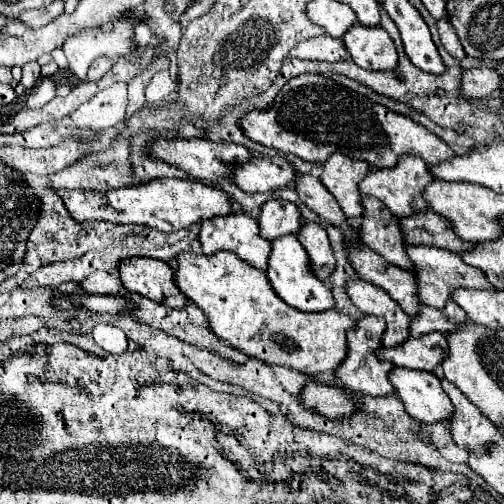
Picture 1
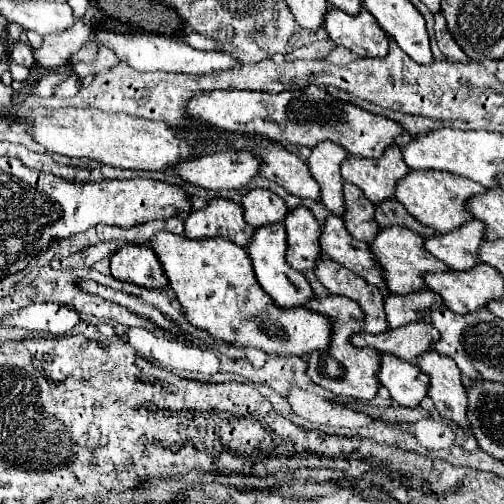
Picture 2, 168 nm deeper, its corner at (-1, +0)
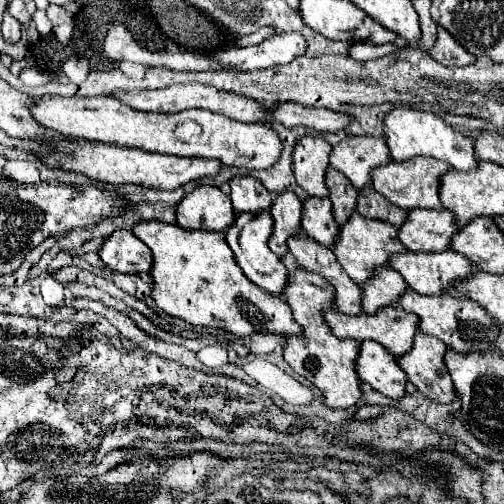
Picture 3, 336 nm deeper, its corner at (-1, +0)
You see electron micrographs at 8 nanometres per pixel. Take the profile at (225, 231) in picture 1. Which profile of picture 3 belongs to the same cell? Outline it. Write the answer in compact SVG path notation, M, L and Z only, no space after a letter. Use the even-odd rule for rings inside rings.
M199 186L177 206L177 224L185 230L223 232L233 222L235 210L225 192L215 186Z

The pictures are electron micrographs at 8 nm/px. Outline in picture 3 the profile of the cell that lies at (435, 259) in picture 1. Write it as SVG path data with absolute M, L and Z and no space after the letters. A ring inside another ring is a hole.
M353 212L349 222L341 228L333 252L337 256L337 262L343 266L343 270L361 286L369 282L369 274L373 274L373 268L389 266L391 256L407 252L407 248L401 244L401 240L397 240L397 226L381 220L371 220L361 216L359 212Z

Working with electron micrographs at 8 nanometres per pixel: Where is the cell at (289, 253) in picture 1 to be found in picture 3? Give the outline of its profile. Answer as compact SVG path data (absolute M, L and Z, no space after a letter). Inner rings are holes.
M245 212L245 214L237 214L235 224L225 232L225 240L227 240L229 248L233 250L237 264L241 266L241 270L253 284L257 284L259 288L263 288L275 296L283 296L285 288L289 286L289 270L269 250L267 242L269 242L271 234L273 234L273 218L269 216L269 212L255 212L255 214Z

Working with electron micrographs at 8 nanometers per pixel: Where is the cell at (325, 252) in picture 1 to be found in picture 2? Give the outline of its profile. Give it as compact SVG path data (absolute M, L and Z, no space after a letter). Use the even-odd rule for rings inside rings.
M305 206L289 210L283 224L287 232L287 254L285 254L287 264L299 272L313 270L315 258L321 254L321 248L317 244L321 224Z

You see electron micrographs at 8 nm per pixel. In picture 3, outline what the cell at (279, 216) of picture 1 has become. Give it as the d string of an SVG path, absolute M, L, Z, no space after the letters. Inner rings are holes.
M251 176L233 178L229 186L235 212L263 212L269 210L269 204L273 202L267 188Z

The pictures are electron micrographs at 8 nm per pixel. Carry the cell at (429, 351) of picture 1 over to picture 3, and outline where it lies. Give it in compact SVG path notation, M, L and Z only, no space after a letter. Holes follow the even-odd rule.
M383 308L381 312L369 316L369 314L361 314L361 316L345 316L341 312L335 310L327 310L325 312L325 320L331 326L333 334L337 338L353 338L357 342L365 342L365 340L375 340L379 344L383 344L393 356L401 358L405 356L405 352L409 352L409 348L413 348L413 338L417 334L417 316L413 316L411 312L405 312L403 308Z

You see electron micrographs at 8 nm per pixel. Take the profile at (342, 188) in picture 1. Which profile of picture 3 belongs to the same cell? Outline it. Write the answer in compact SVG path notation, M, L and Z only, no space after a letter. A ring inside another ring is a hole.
M305 136L293 150L293 172L297 184L313 198L329 196L329 188L325 184L329 152L331 144L327 144L321 136Z

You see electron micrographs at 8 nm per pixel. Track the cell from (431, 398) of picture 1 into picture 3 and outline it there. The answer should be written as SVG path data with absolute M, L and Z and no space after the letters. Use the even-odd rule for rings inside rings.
M363 342L357 358L357 374L371 388L379 390L387 398L399 400L405 396L409 378L401 372L397 358L391 352L385 352L377 342Z

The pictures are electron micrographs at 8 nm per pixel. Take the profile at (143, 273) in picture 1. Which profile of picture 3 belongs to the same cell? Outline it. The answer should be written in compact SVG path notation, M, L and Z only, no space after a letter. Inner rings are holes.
M127 230L113 232L99 250L99 256L107 268L121 274L149 274L153 262L149 248L145 248L145 244L141 244L141 240L137 240L137 236Z

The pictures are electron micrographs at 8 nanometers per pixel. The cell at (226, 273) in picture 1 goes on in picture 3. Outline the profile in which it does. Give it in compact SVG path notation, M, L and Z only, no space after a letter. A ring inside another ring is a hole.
M139 222L133 228L133 234L143 240L151 254L153 254L153 270L151 276L155 280L153 284L153 300L155 304L167 312L169 316L181 318L187 324L195 326L213 326L221 328L237 338L245 338L257 332L271 332L277 336L299 336L301 326L293 320L289 304L285 304L285 298L273 296L255 284L249 284L241 272L237 272L237 264L233 264L233 252L225 248L225 234L223 232L209 232L209 230L183 230L175 224L165 222Z

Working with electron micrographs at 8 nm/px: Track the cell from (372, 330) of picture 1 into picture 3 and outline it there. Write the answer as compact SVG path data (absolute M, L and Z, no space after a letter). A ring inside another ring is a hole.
M299 268L291 274L289 286L283 292L287 304L291 306L293 318L303 326L303 336L291 336L285 346L285 362L301 376L305 376L315 388L321 390L325 396L325 404L329 408L349 408L359 402L363 390L361 380L357 376L357 356L359 356L359 342L355 340L339 340L329 332L329 324L325 324L323 312L333 308L333 286L313 272Z

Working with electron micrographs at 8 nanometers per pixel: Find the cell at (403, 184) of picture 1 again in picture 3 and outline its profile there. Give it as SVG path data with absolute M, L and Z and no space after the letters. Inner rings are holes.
M347 136L337 142L331 152L333 168L343 172L357 190L371 184L373 168L389 164L389 158L385 138L373 136Z

